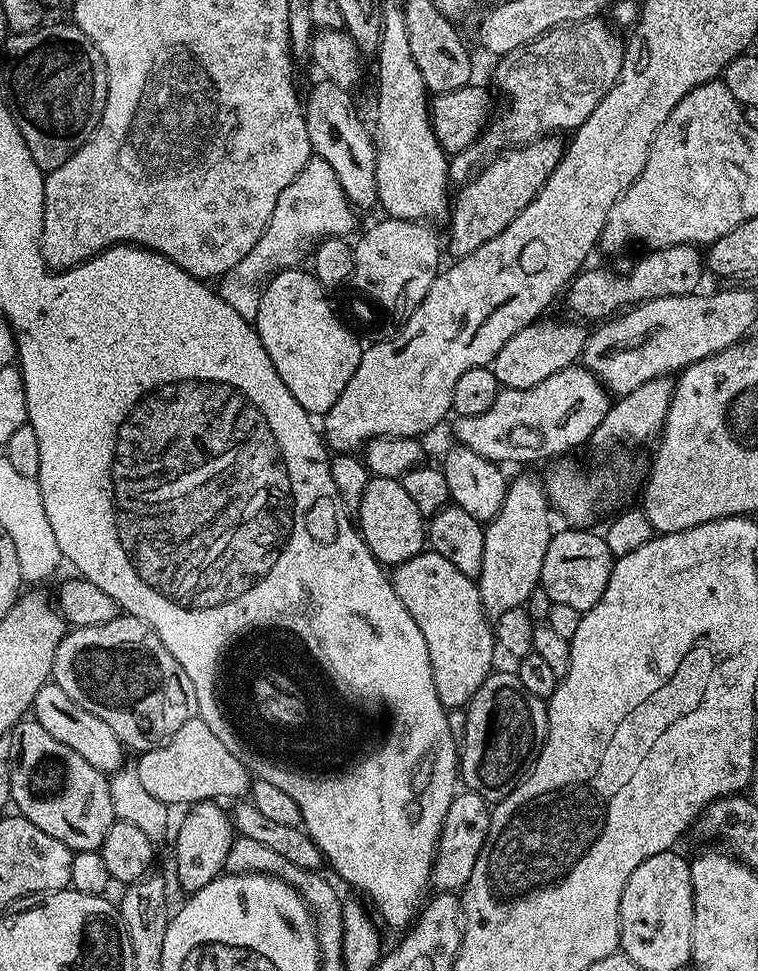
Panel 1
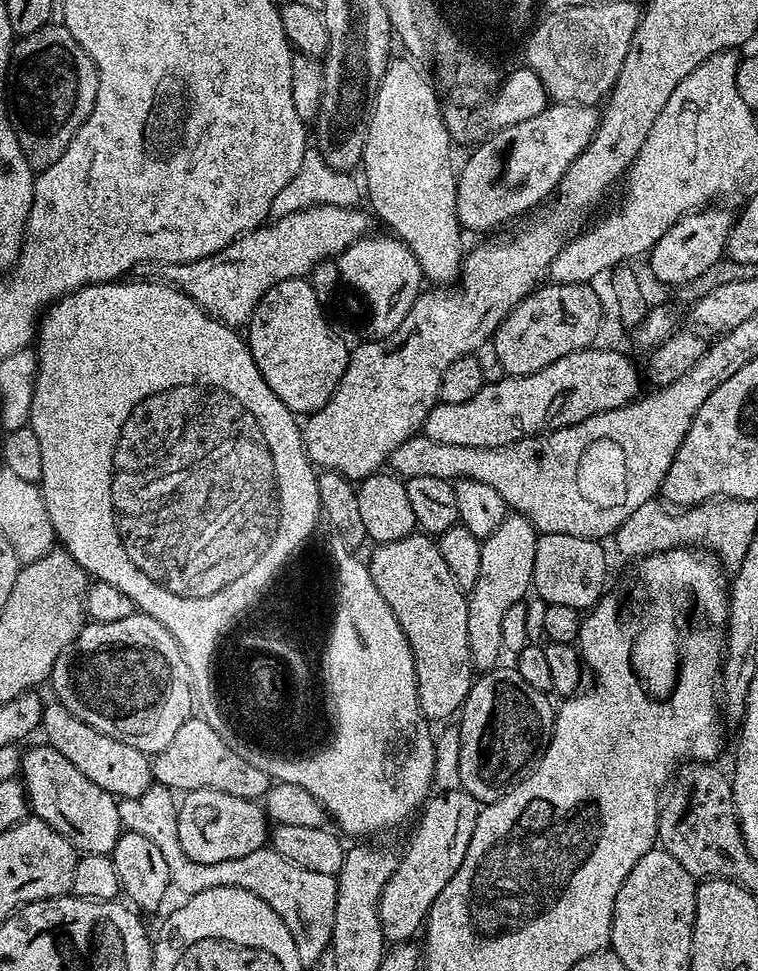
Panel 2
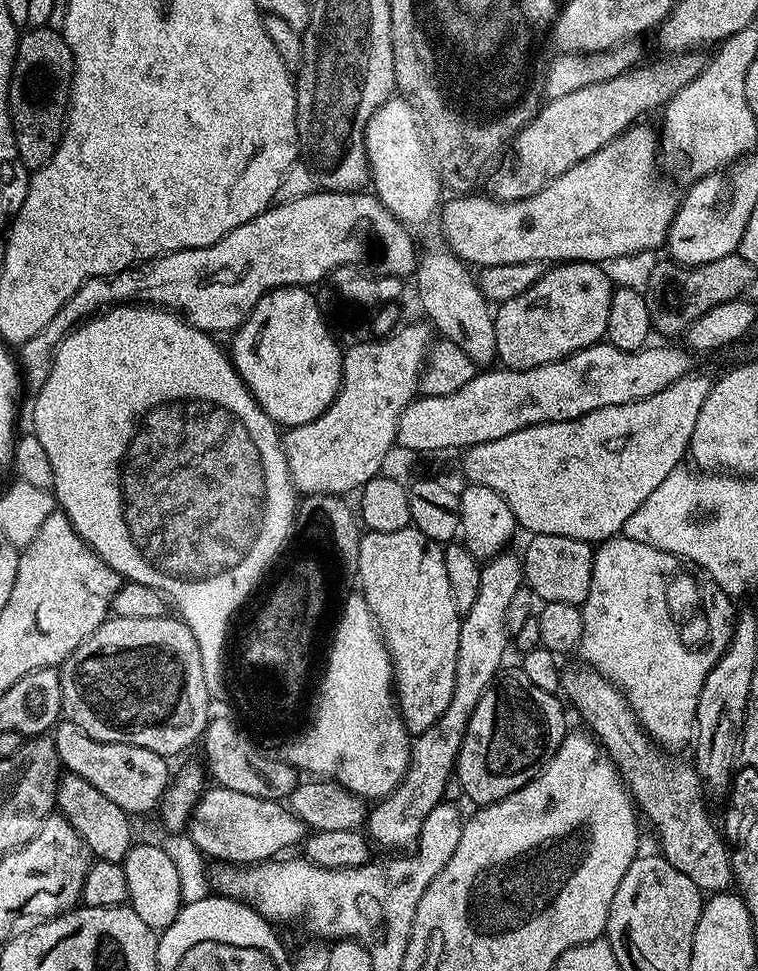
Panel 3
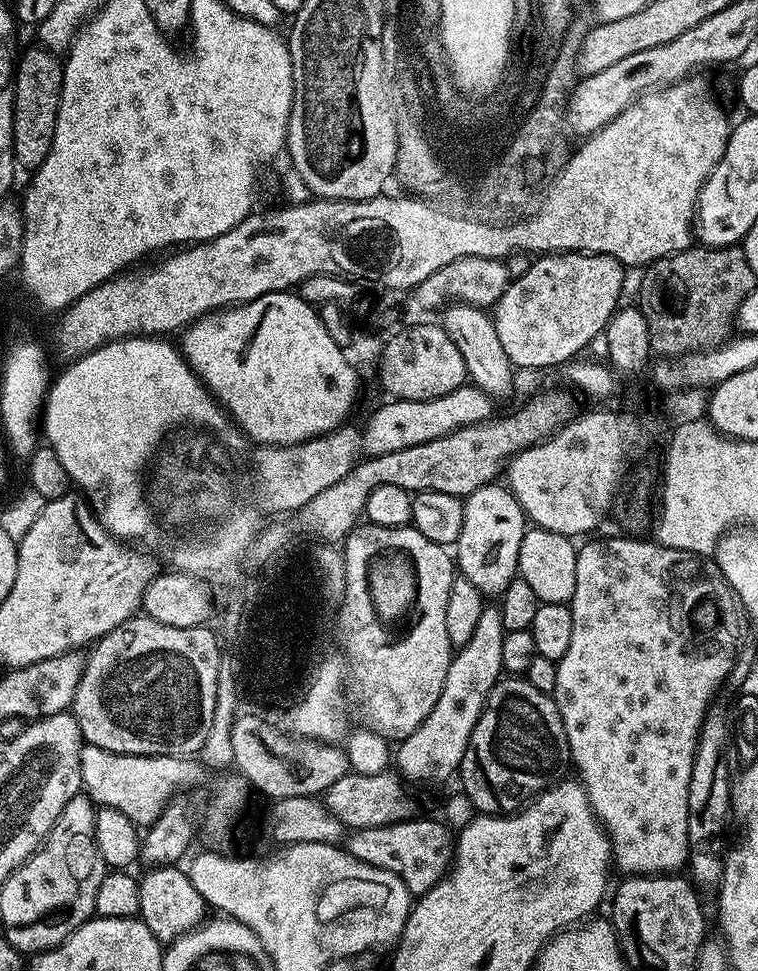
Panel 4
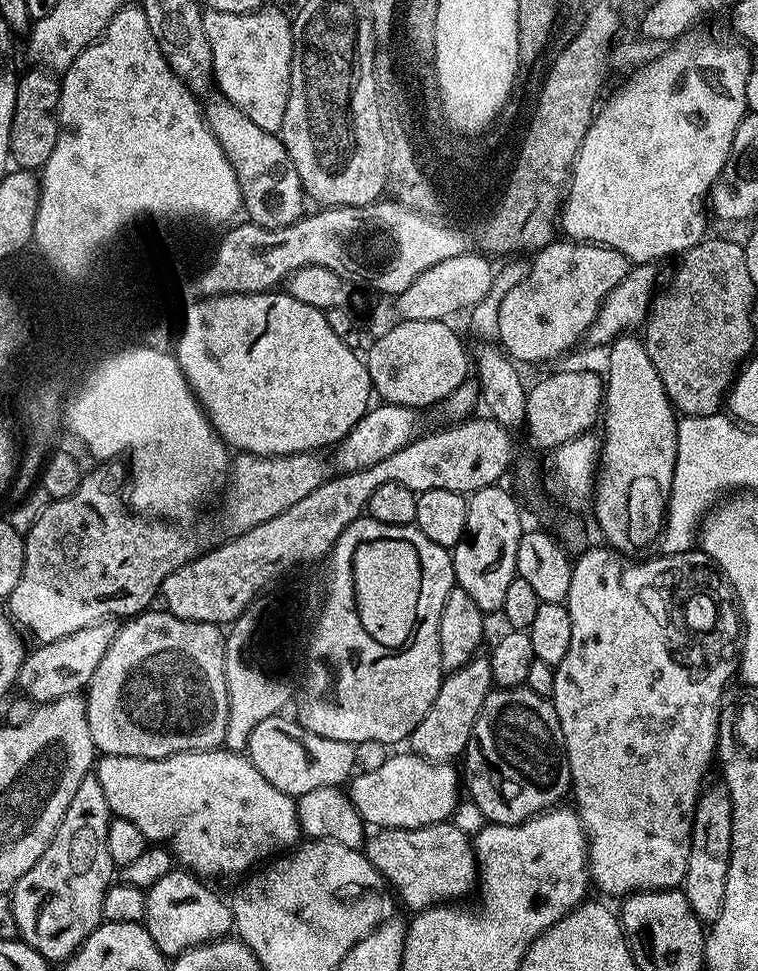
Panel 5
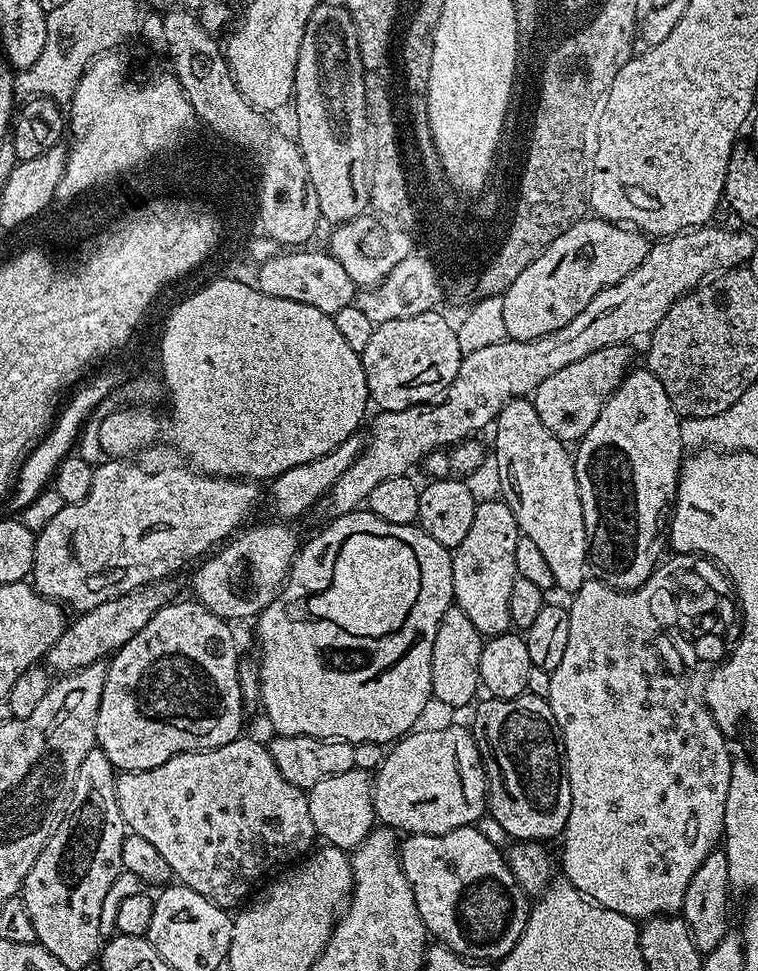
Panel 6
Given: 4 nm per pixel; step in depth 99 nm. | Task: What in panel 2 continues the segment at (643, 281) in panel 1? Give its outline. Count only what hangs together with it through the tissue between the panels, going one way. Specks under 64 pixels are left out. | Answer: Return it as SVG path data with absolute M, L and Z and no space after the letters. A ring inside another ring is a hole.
M708 206L703 210L693 210L683 216L652 247L652 272L660 284L683 286L689 280L698 278L710 270L725 255L728 247L728 235L732 229L733 213L728 213L724 206Z

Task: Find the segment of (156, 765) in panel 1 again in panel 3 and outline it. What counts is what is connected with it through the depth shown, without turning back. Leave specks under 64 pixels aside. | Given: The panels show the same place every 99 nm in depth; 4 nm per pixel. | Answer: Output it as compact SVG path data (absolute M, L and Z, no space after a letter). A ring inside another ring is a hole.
M220 716L209 719L208 728L202 737L207 771L211 779L221 788L238 790L242 794L261 796L263 800L279 800L291 796L298 783L297 769L293 768L279 755L267 756L262 749L232 720Z

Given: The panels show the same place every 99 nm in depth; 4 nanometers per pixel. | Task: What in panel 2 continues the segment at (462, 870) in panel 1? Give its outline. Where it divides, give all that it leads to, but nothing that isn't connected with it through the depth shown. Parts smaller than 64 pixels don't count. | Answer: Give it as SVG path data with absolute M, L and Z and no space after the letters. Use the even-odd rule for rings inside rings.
M453 786L449 792L438 792L429 795L419 813L420 825L408 844L408 853L403 853L394 874L384 883L380 895L380 921L385 941L408 942L415 932L423 929L434 898L446 890L446 882L458 874L458 866L462 866L462 858L466 858L466 850L470 850L470 837L478 822L481 801L459 786Z

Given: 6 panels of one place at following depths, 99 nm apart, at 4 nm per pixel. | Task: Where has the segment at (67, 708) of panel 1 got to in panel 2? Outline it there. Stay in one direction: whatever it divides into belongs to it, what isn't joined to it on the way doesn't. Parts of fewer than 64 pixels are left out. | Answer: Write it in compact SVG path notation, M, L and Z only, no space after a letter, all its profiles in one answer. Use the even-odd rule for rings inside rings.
M59 702L49 703L45 707L43 732L45 736L43 739L50 747L58 750L62 758L70 758L70 762L74 762L74 766L78 766L78 770L82 770L82 774L86 774L86 778L94 782L94 786L102 786L102 790L106 790L111 796L132 799L143 794L154 783L152 765L142 750L126 746L126 742L118 742L118 738L110 738L94 730L94 726L70 714L70 710L66 710L66 706L62 706Z

